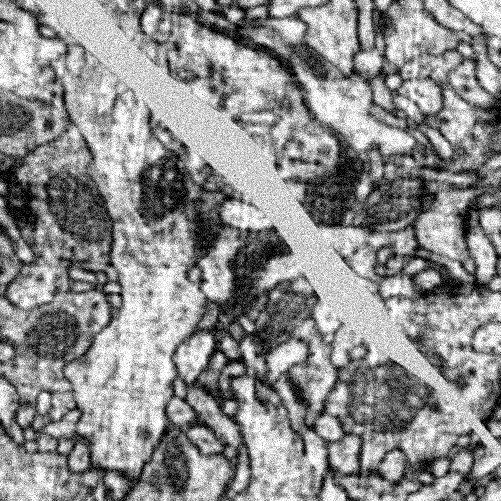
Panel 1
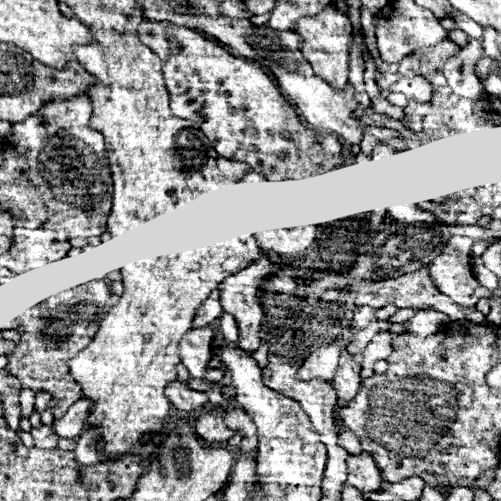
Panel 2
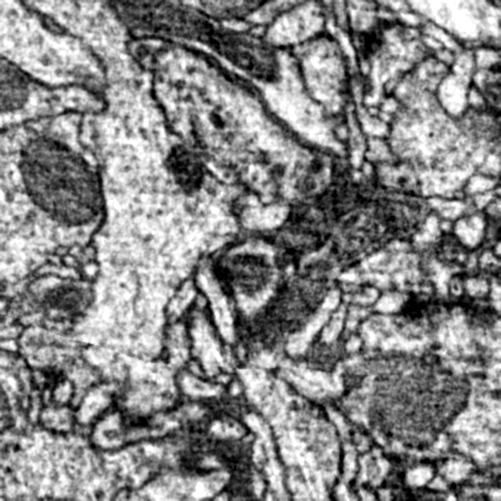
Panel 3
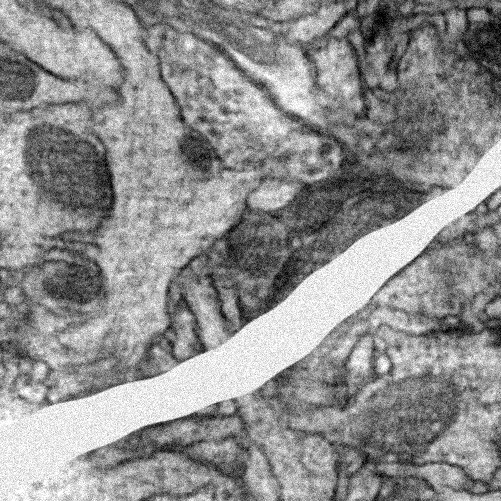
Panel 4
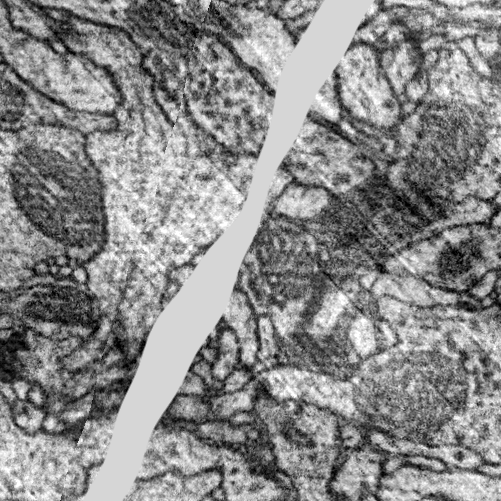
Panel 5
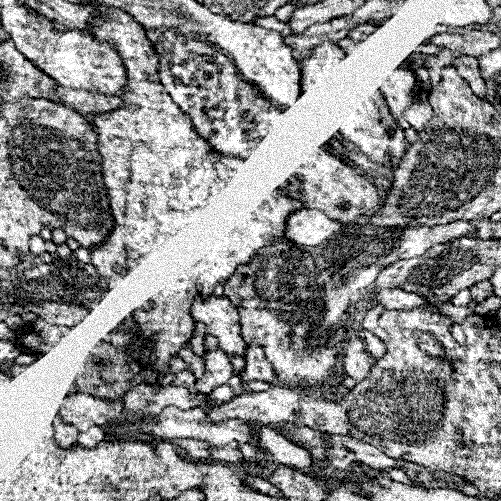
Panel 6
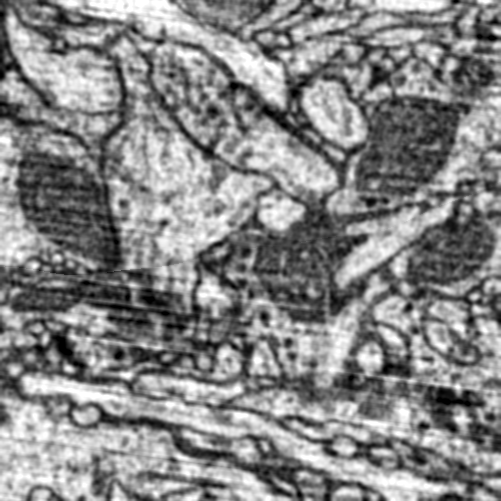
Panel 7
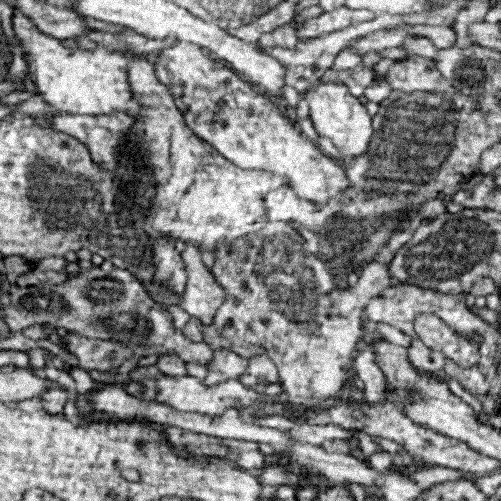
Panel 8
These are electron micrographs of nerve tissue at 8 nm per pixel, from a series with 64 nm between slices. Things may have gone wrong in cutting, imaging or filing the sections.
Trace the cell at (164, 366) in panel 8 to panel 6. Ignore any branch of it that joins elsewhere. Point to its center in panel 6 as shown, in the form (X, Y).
(185, 379)

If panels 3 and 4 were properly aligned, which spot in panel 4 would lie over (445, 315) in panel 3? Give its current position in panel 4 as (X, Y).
(474, 337)

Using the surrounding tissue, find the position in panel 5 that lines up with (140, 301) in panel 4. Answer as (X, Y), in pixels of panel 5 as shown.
(139, 296)

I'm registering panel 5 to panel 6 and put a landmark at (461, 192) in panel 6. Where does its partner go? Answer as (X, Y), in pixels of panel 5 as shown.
(459, 161)

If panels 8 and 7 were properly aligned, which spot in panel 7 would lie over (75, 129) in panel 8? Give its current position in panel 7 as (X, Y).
(70, 130)

